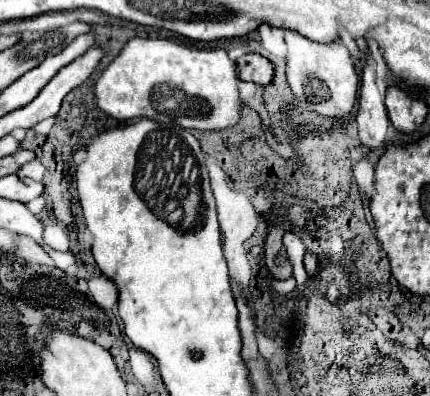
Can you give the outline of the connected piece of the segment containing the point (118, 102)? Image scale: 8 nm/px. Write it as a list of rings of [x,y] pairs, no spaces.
[[[133,37],[123,45],[119,55],[109,63],[109,67],[95,83],[95,101],[99,109],[111,117],[129,117],[129,119],[149,117],[161,123],[177,121],[177,125],[181,125],[183,129],[219,131],[237,125],[237,121],[241,119],[241,99],[237,83],[239,83],[237,65],[227,57],[225,49],[203,51],[167,39]]]

